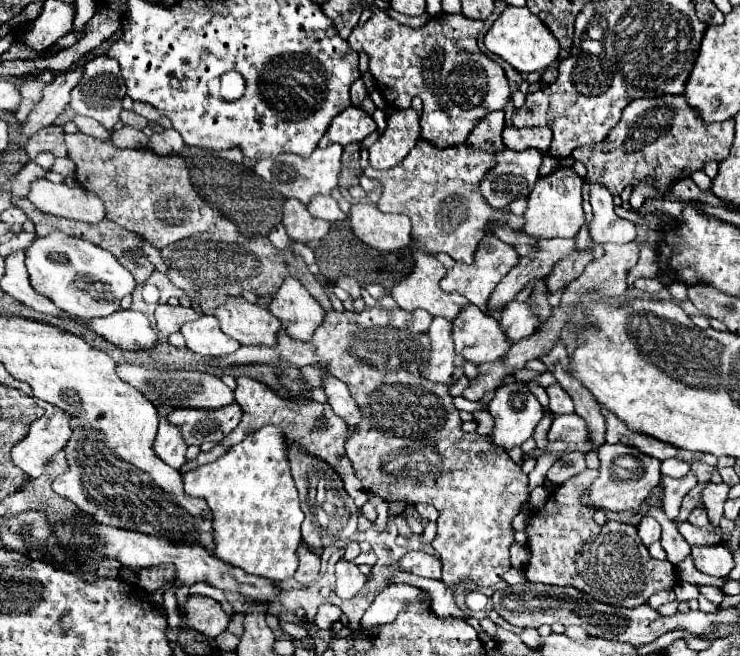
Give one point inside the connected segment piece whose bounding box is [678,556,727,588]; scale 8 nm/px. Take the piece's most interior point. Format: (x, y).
(687, 572)

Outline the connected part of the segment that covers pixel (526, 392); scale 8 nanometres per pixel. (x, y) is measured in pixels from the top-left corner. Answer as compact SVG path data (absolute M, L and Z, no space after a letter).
M514 381L514 383L508 383L508 385L498 387L496 389L496 395L488 403L488 407L490 407L490 415L496 421L490 439L492 439L492 443L496 447L502 447L504 451L510 451L516 445L522 445L528 437L532 437L534 427L544 417L544 407L534 397L534 393L528 389L528 385L526 383L520 383L520 381Z

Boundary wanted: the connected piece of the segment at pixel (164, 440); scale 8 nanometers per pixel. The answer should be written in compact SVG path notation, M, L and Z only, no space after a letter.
M162 419L160 427L158 427L158 439L154 441L156 455L164 463L172 465L174 469L180 469L186 463L186 459L184 459L186 449L188 449L188 445L186 445L180 429L176 425L170 425L168 419Z

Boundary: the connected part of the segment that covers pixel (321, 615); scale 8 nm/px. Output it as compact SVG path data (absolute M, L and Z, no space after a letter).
M324 603L318 607L318 615L316 615L316 625L318 629L324 629L324 631L330 631L334 627L336 621L340 621L342 617L342 611L332 605L332 603Z

